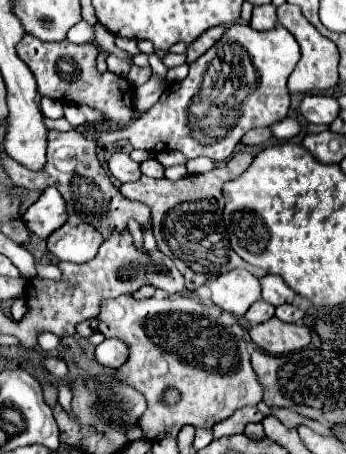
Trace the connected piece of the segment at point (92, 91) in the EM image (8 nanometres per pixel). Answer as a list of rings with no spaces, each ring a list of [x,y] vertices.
[[[25,34],[17,44],[17,54],[33,72],[39,86],[39,94],[51,96],[61,102],[93,106],[95,110],[101,110],[105,114],[105,122],[109,126],[125,128],[133,120],[135,108],[131,98],[133,94],[129,94],[131,84],[123,76],[117,76],[113,72],[105,72],[105,74],[97,72],[95,58],[99,50],[95,44],[71,44],[69,40],[41,42],[35,36]]]

